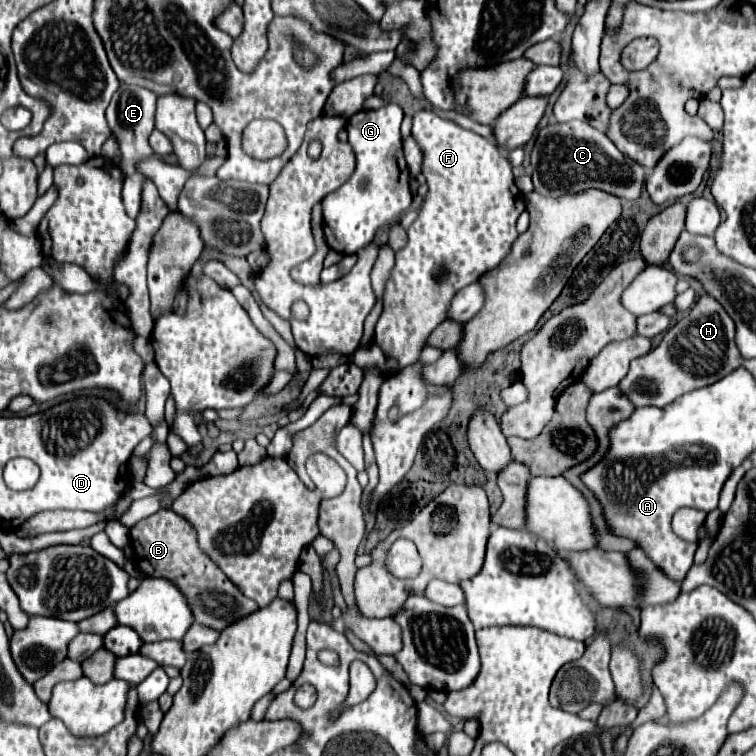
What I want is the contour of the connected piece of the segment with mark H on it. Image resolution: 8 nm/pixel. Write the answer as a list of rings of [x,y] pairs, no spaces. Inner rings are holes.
[[[702,294],[688,316],[680,318],[662,338],[662,342],[646,356],[630,364],[630,372],[620,380],[620,392],[638,406],[666,406],[674,398],[710,386],[742,364],[742,356],[734,344],[734,322],[726,310],[712,298]]]

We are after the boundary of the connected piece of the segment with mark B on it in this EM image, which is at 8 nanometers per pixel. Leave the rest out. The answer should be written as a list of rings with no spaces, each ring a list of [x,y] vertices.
[[[158,510],[156,514],[140,520],[130,528],[132,562],[146,578],[170,580],[186,598],[194,622],[212,630],[222,630],[234,620],[258,610],[254,600],[242,596],[242,592],[218,570],[216,564],[198,548],[194,528],[182,516],[172,510]]]

